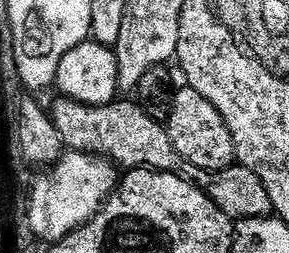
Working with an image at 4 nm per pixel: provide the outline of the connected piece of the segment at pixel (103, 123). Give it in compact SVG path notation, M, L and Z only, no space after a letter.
M61 95L56 99L50 105L50 116L58 135L71 152L107 157L113 165L124 171L155 169L158 173L176 173L182 179L195 183L233 223L273 216L270 195L254 171L245 165L233 163L218 173L208 173L205 169L194 167L194 163L186 163L186 159L174 151L174 143L170 143L167 128L135 100L117 99L108 105L92 106Z

